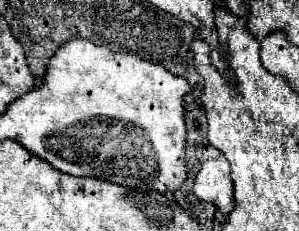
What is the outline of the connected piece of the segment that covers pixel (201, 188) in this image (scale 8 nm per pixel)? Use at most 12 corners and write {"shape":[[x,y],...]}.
{"shape":[[225,157],[203,163],[195,195],[225,215],[233,183]]}

